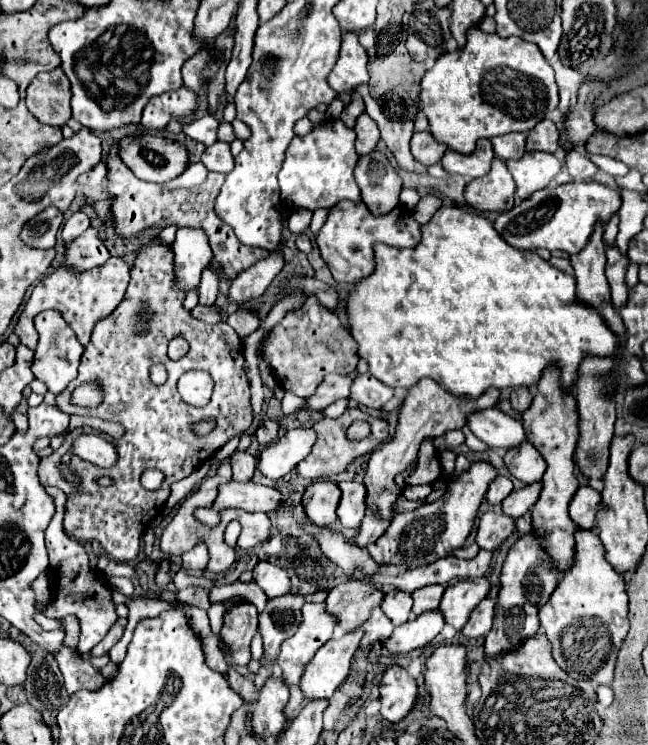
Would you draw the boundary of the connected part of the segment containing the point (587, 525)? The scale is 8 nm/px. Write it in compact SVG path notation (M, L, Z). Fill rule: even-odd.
M581 485L573 495L569 505L569 517L581 529L591 529L595 523L595 513L601 509L601 497L589 485Z

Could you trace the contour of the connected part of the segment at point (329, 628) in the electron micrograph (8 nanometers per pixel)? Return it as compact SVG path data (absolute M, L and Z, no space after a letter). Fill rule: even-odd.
M305 603L303 609L303 621L301 621L301 627L297 629L297 633L289 639L285 639L281 643L281 653L277 657L277 663L283 671L283 679L287 681L287 687L291 691L291 697L289 697L289 703L285 705L285 717L287 717L287 723L293 715L295 709L299 709L303 705L303 693L299 691L299 681L301 681L301 673L305 671L305 665L313 659L313 655L319 651L321 645L325 645L331 635L333 635L333 627L337 625L337 621L333 621L333 615L331 613L325 613L325 605L323 603Z

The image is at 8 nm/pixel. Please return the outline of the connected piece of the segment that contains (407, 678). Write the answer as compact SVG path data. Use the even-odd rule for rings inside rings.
M389 665L379 683L379 699L381 699L381 715L395 723L409 715L415 697L417 685L415 679L399 665Z

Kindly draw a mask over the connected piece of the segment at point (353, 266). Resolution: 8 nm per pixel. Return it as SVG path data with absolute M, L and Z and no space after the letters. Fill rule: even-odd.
M341 201L333 209L329 209L325 225L317 233L317 247L321 249L323 261L329 265L333 277L339 283L355 283L367 275L371 275L373 263L373 245L383 241L395 247L415 247L419 243L419 223L413 219L409 209L395 207L387 215L373 215L369 213L363 201Z

